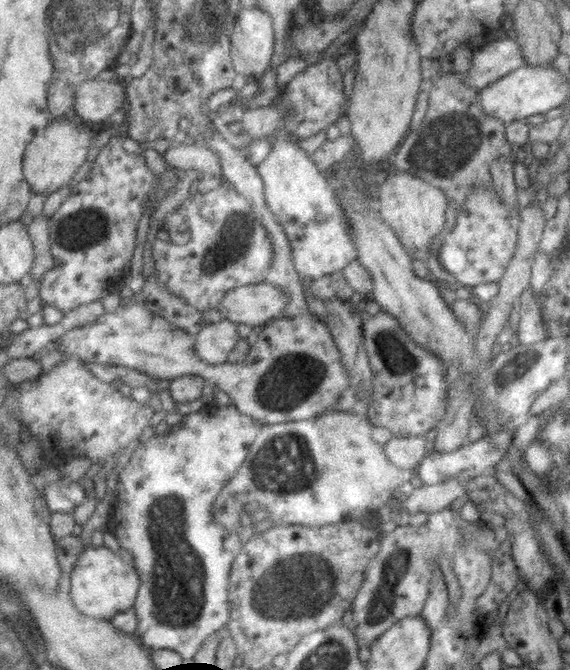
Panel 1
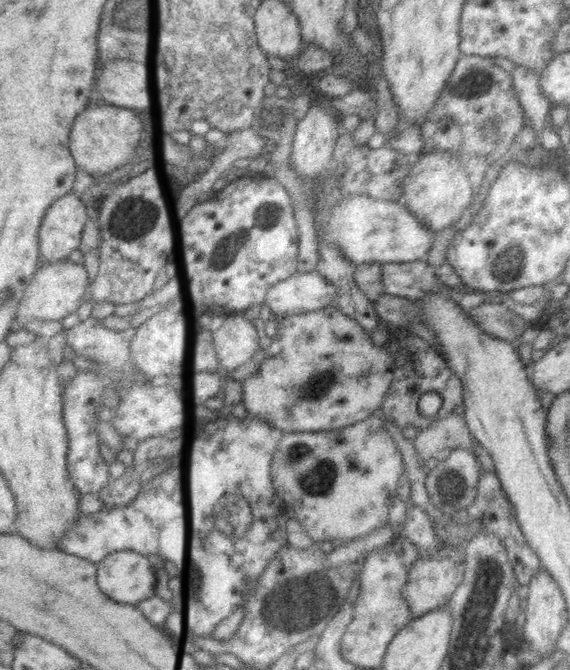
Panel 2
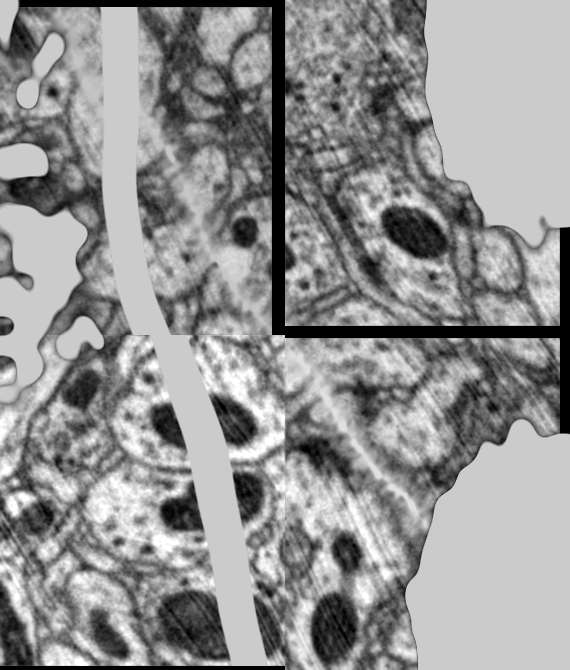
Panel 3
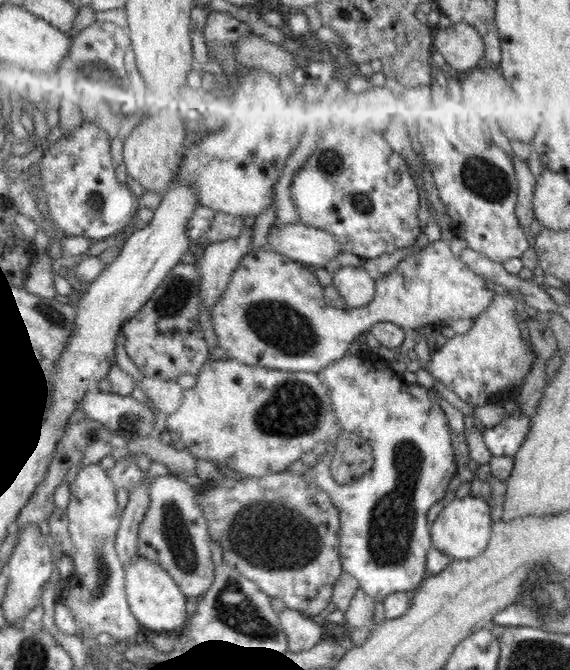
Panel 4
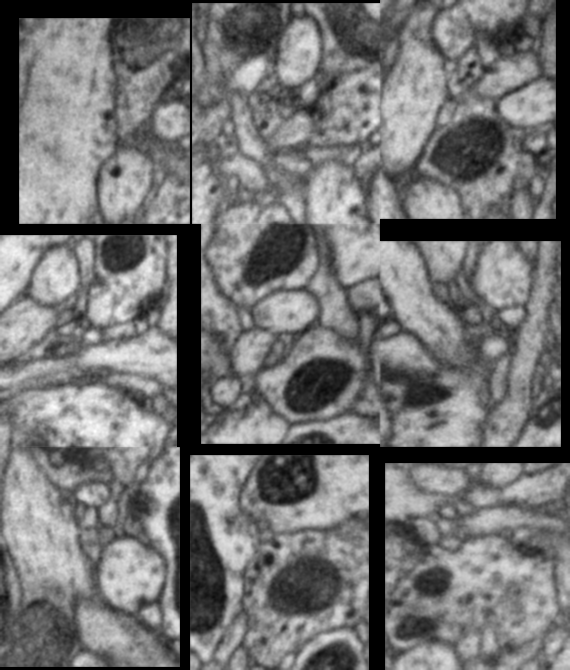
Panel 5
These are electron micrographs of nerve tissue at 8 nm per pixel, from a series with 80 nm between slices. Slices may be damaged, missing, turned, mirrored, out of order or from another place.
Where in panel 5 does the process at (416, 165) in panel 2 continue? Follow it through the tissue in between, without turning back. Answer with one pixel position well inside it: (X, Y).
(436, 211)

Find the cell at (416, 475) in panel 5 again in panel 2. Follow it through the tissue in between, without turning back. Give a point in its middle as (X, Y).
(451, 431)

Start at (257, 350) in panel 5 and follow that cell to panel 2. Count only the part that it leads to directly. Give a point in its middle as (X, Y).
(237, 340)

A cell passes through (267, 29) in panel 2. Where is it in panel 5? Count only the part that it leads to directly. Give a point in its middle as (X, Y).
(299, 51)

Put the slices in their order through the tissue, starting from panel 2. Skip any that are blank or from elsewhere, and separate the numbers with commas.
2, 3, 4, 1, 5

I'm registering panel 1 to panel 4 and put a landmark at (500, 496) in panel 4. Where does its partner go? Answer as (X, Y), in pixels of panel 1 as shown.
(58, 551)

